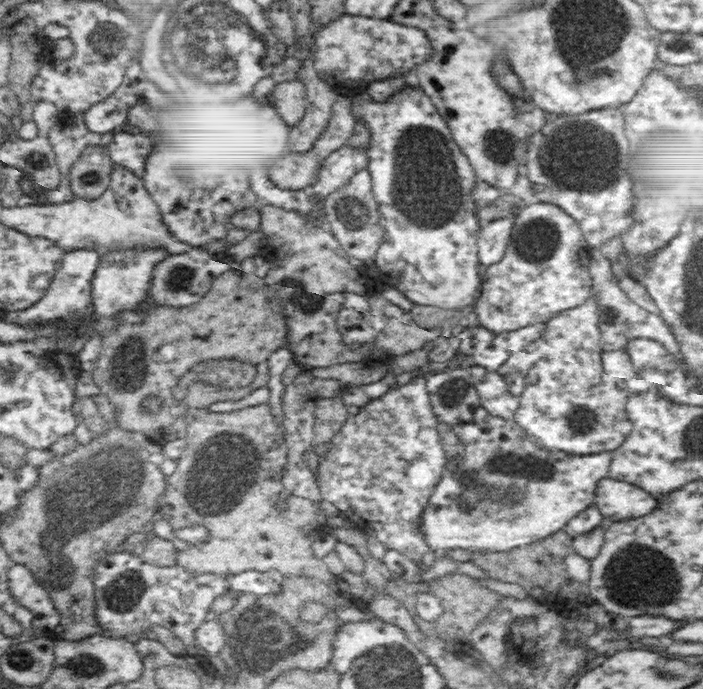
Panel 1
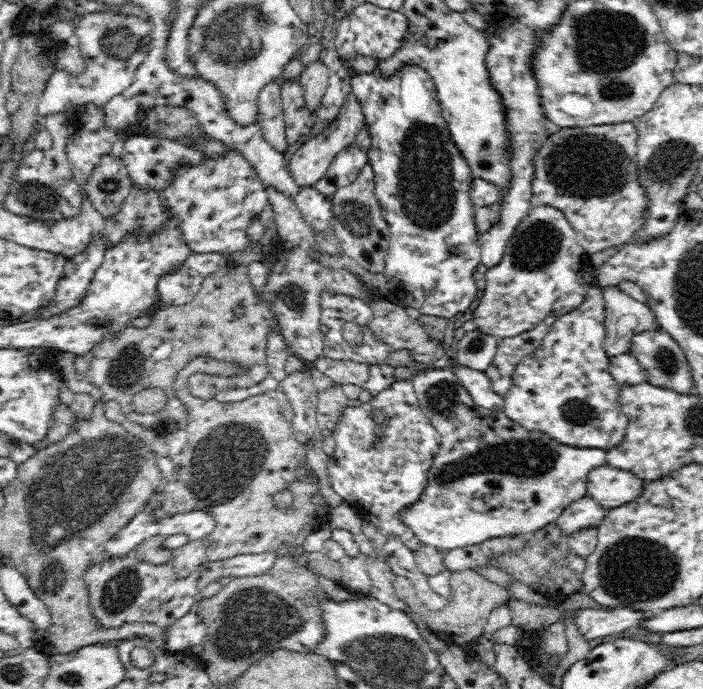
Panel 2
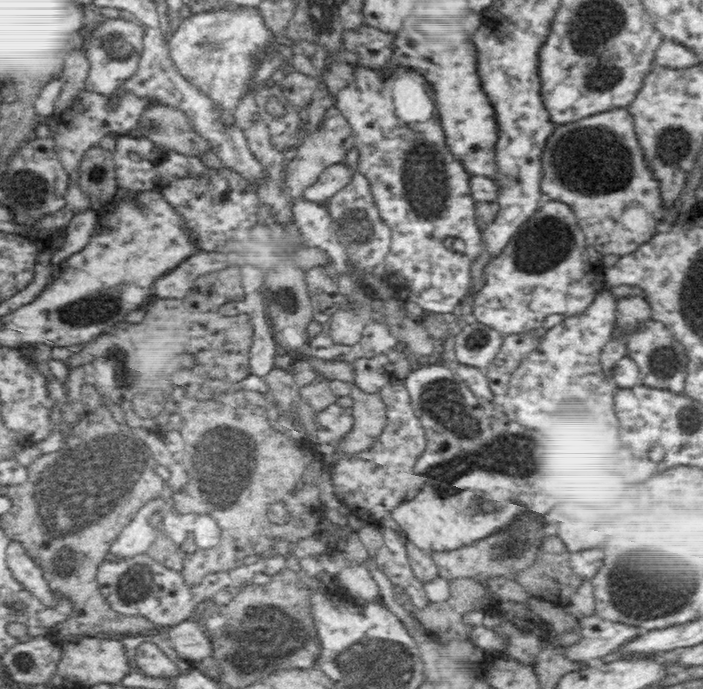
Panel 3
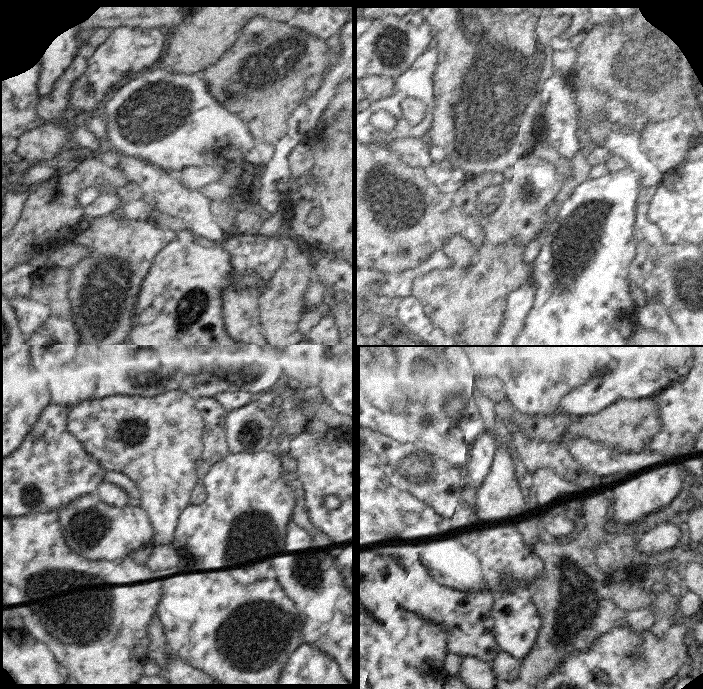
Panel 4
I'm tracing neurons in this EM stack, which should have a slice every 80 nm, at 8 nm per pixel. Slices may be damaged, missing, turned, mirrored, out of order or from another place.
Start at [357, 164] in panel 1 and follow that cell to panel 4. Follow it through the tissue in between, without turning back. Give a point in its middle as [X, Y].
[480, 458]

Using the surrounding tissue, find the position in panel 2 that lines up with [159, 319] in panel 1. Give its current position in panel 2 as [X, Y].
[156, 319]

